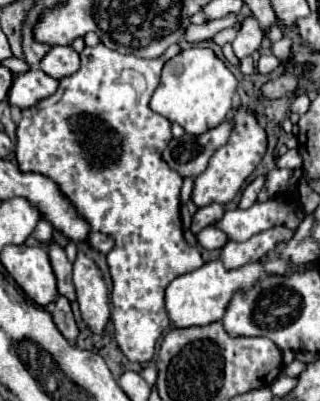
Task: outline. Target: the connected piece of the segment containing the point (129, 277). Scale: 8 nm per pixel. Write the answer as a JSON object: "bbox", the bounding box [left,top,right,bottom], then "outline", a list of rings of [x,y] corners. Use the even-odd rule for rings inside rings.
{"bbox":[17,43,205,361],"outline":[[[103,43],[95,45],[95,47],[85,47],[81,51],[81,67],[77,73],[65,77],[59,81],[59,89],[43,99],[39,105],[35,107],[29,107],[29,109],[23,109],[23,119],[21,123],[17,125],[17,163],[21,167],[21,171],[33,171],[33,173],[41,173],[49,179],[53,179],[61,193],[71,201],[71,205],[77,209],[77,215],[81,219],[85,219],[91,227],[91,231],[101,231],[101,233],[107,233],[113,237],[115,241],[115,247],[107,253],[107,265],[109,265],[109,271],[111,271],[111,279],[113,279],[113,293],[111,293],[111,301],[113,301],[113,323],[115,323],[115,339],[117,339],[117,345],[119,349],[125,353],[125,357],[129,361],[149,361],[155,353],[155,343],[157,339],[163,335],[165,329],[171,327],[171,321],[167,317],[167,311],[165,311],[165,303],[163,303],[163,295],[165,295],[165,289],[167,285],[177,279],[179,275],[185,275],[185,273],[191,273],[195,269],[199,269],[205,261],[201,257],[201,253],[197,251],[197,247],[191,247],[185,243],[183,239],[183,221],[181,221],[181,203],[179,203],[179,189],[181,189],[181,175],[177,171],[173,171],[163,159],[161,159],[161,151],[167,147],[167,143],[171,141],[171,121],[153,113],[149,109],[149,95],[155,91],[155,87],[159,85],[159,79],[161,79],[161,69],[163,65],[181,53],[181,47],[179,45],[171,45],[161,57],[157,59],[141,59],[141,57],[135,57],[135,55],[123,55],[123,53],[117,53],[109,47],[105,47]]]}

